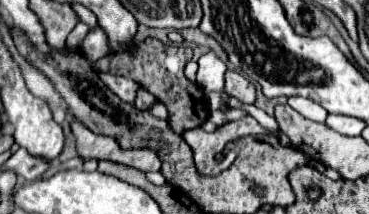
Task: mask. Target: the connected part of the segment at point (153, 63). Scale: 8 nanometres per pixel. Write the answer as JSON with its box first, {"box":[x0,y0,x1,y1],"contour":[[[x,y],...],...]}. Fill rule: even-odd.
{"box":[94,39,208,133],"contour":[[[146,39],[136,45],[134,53],[116,53],[102,57],[100,61],[94,63],[98,71],[104,73],[114,73],[122,77],[130,77],[136,83],[140,83],[146,91],[150,91],[158,101],[162,101],[168,109],[168,123],[176,133],[182,133],[186,129],[198,127],[204,123],[208,109],[206,109],[206,97],[202,89],[194,83],[190,83],[184,77],[184,65],[192,59],[192,51],[188,49],[188,59],[186,59],[186,47],[180,45],[164,45],[158,39]]]}

